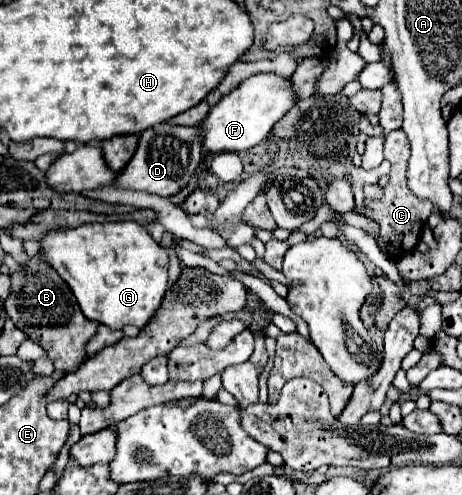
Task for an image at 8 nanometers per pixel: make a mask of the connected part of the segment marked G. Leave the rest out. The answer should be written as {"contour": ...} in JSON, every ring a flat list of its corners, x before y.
{"contour":[[137,221,59,227,47,231,39,245,41,259,71,287,83,315,111,329,121,329,127,323,141,329,167,291,167,251]]}

